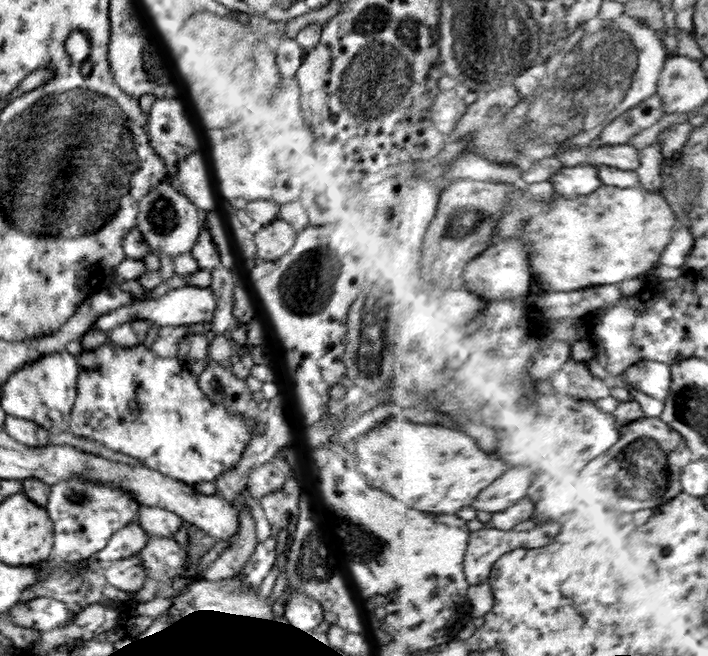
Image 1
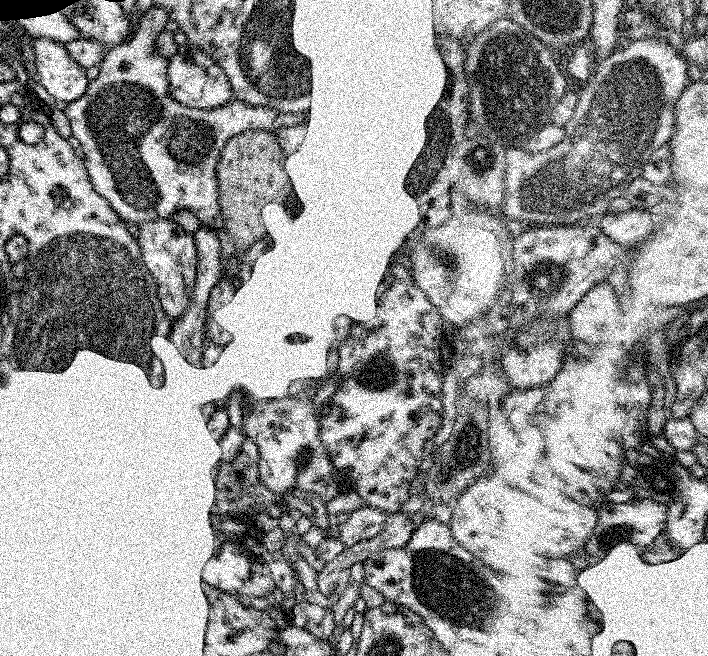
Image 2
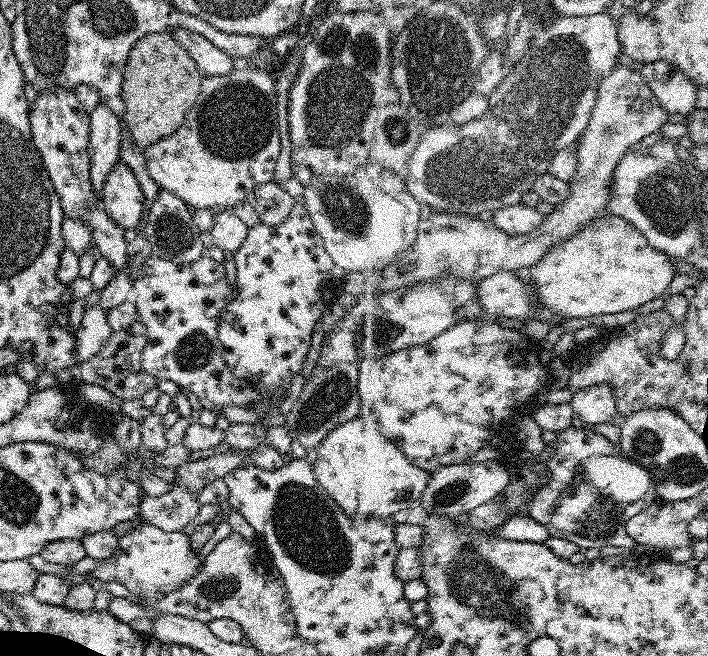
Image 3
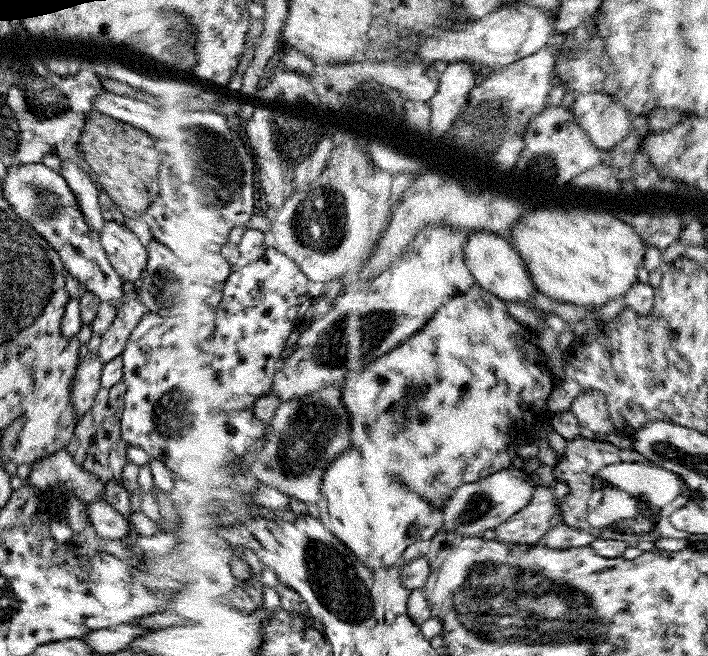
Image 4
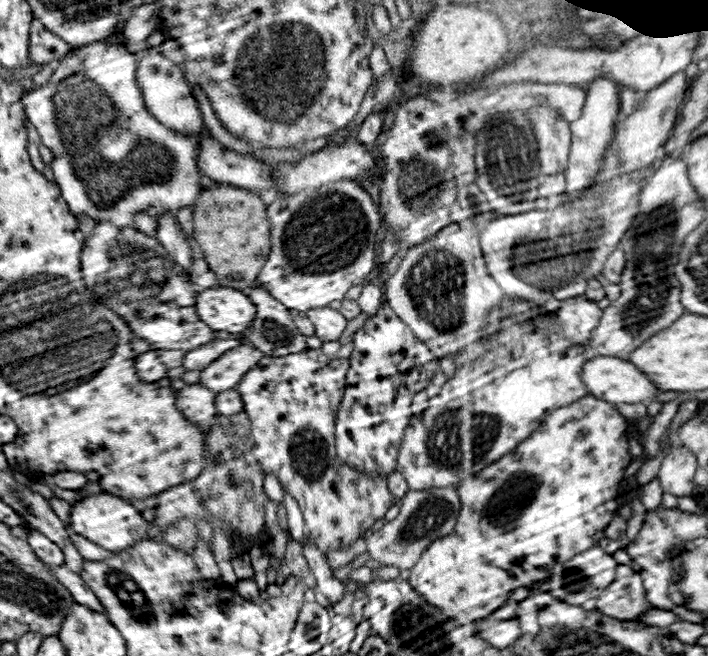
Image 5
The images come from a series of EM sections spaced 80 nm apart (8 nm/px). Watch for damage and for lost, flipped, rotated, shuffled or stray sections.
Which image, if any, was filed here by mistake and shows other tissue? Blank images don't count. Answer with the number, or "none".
none

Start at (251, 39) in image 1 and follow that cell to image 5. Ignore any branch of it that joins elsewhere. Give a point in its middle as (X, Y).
(231, 232)

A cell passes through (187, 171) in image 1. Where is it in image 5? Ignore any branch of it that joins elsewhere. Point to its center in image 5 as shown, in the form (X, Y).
(222, 306)

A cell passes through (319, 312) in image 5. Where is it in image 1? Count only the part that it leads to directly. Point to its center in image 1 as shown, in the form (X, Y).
(274, 239)

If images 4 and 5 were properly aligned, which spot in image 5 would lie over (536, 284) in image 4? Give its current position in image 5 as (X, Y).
(641, 384)

